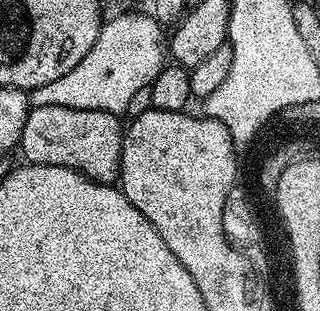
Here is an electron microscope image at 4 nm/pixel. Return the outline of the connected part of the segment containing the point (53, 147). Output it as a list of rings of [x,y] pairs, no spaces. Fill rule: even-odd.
[[[37,106],[28,111],[25,130],[21,130],[18,151],[28,164],[41,166],[65,166],[80,172],[98,184],[114,185],[120,179],[123,166],[123,133],[125,124],[116,113],[101,110],[73,110],[69,106]]]

